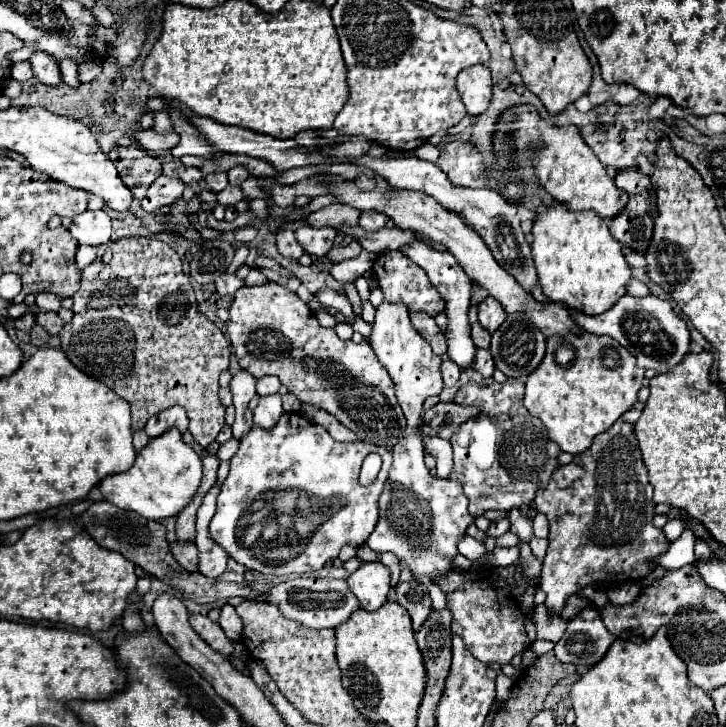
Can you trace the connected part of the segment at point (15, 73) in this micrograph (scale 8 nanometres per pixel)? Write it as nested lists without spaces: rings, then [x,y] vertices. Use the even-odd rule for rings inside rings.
[[[18,61],[12,65],[12,79],[16,81],[28,81],[32,77],[30,61]]]

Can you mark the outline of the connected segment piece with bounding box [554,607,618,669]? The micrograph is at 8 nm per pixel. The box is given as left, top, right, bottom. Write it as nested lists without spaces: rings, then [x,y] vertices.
[[[586,607],[566,623],[566,633],[556,643],[554,655],[564,663],[584,665],[582,669],[588,669],[604,657],[614,639],[618,637],[608,633],[600,611]]]

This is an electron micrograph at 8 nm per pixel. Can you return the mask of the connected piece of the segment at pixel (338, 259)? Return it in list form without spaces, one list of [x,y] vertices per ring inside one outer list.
[[[352,241],[350,245],[334,245],[334,247],[326,253],[326,257],[330,259],[332,265],[336,265],[336,263],[342,263],[342,261],[346,261],[346,259],[358,257],[360,251],[362,251],[362,245],[360,245],[358,241]]]

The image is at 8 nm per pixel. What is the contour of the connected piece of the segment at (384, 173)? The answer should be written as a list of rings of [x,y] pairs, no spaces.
[[[362,155],[354,159],[358,165],[366,165],[372,171],[376,171],[380,177],[384,177],[392,187],[396,189],[410,189],[410,191],[422,191],[434,197],[438,203],[442,203],[444,209],[454,211],[468,223],[488,245],[494,259],[530,293],[530,289],[538,283],[536,269],[532,263],[532,251],[530,243],[526,243],[524,233],[520,229],[520,221],[516,217],[516,205],[504,199],[498,191],[492,189],[468,189],[468,187],[456,187],[450,183],[450,179],[430,161],[418,159],[418,157],[402,157],[402,159],[372,159],[368,155]]]

